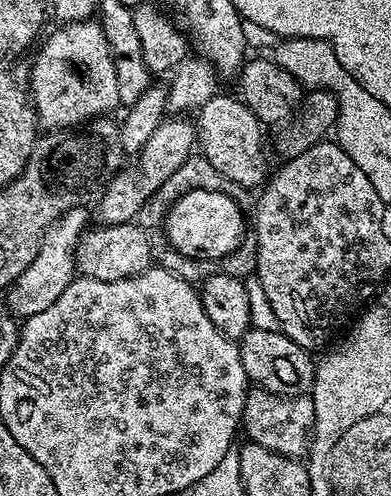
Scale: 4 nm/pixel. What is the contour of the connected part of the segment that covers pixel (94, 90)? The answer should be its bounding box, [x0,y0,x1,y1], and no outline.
[29,19,120,130]

